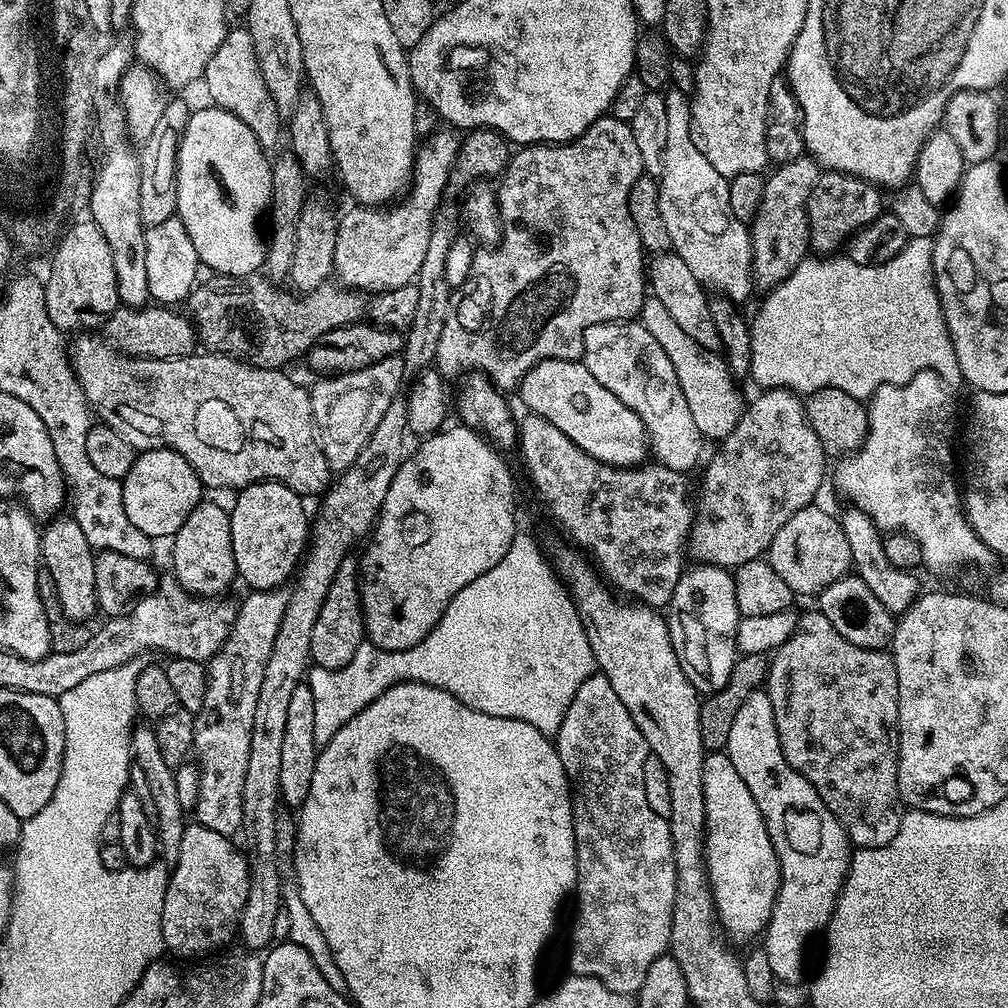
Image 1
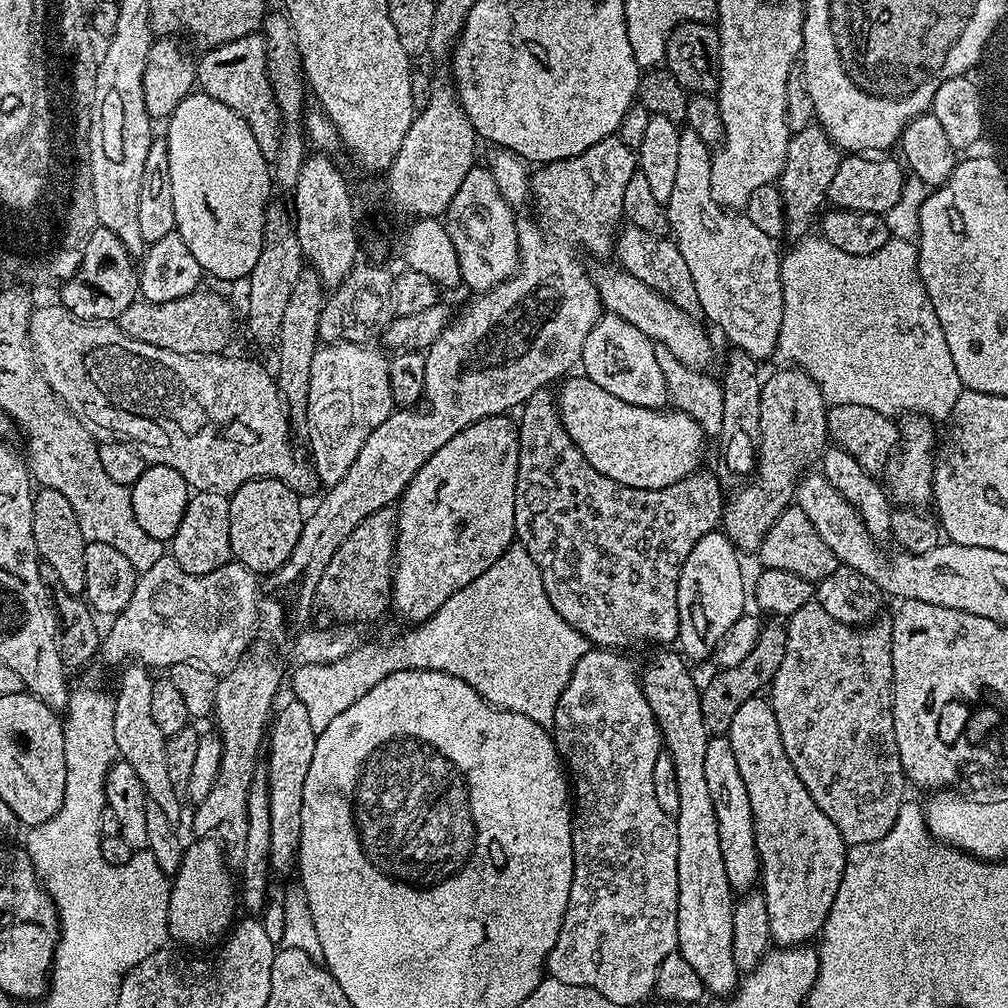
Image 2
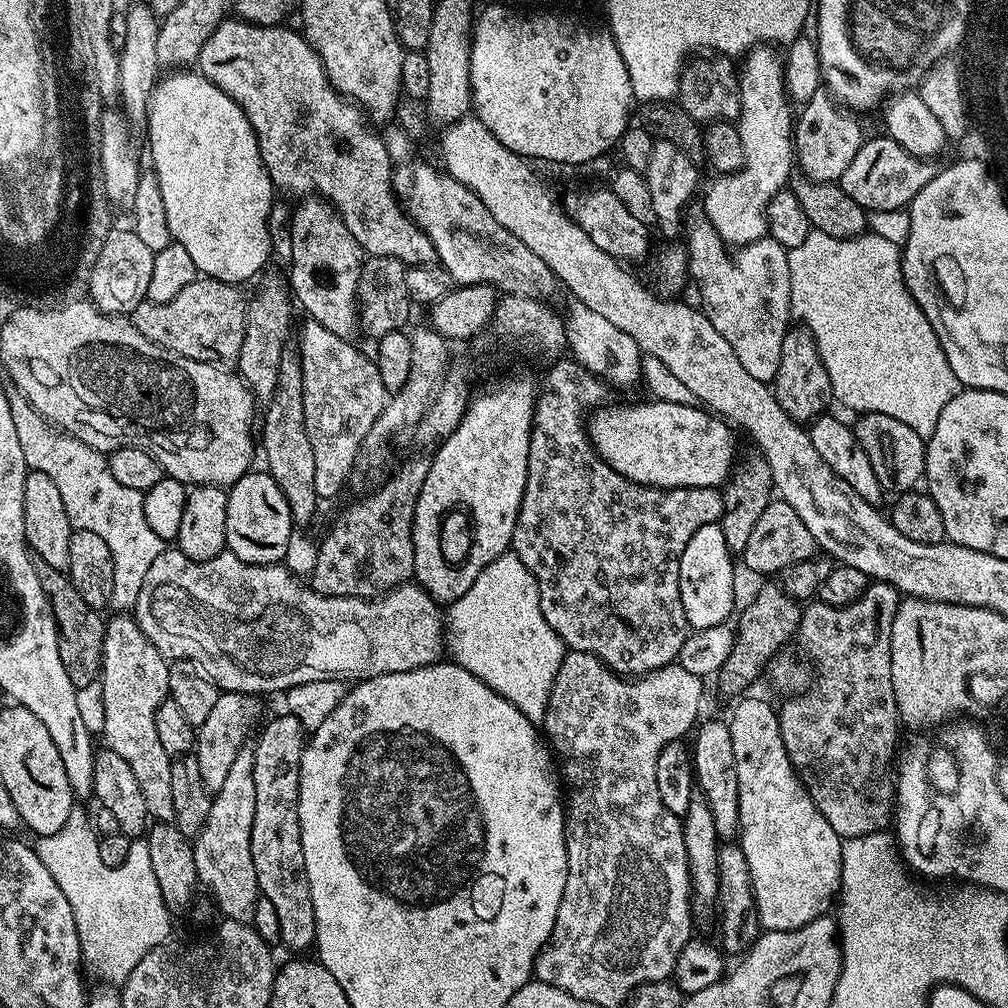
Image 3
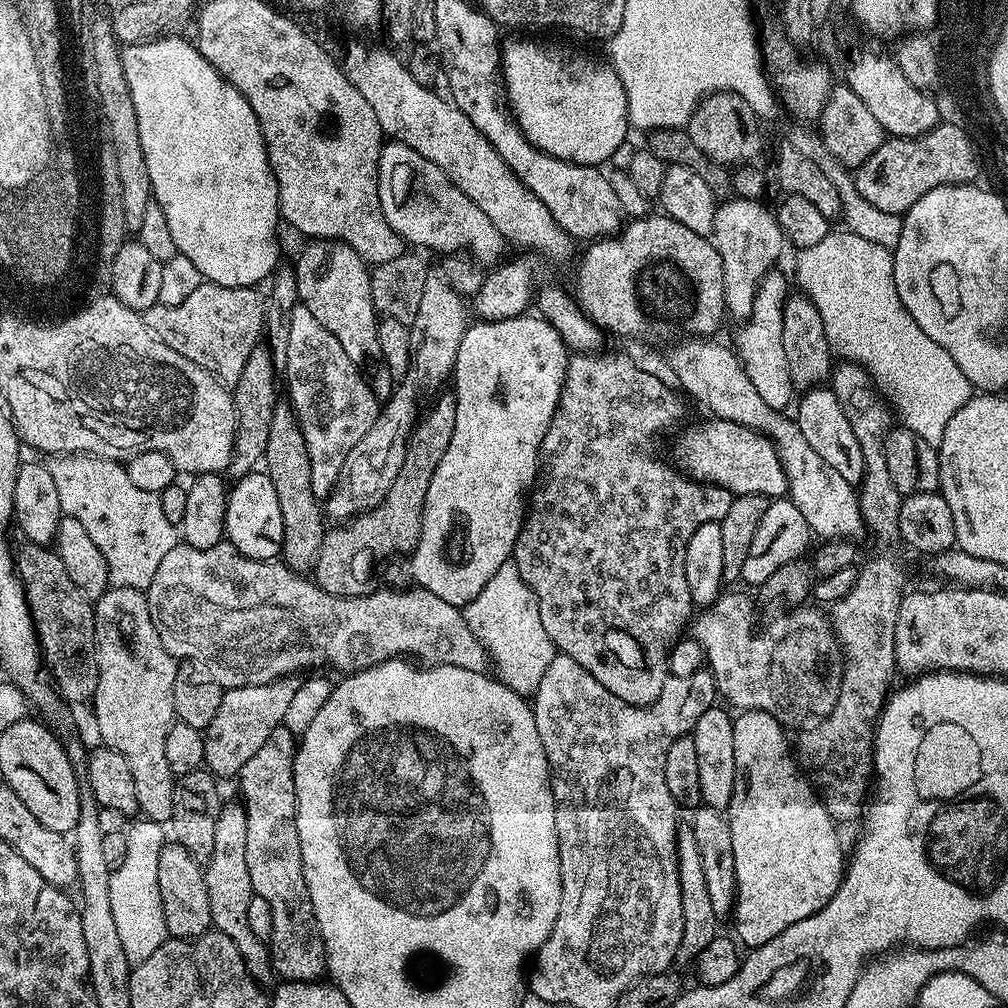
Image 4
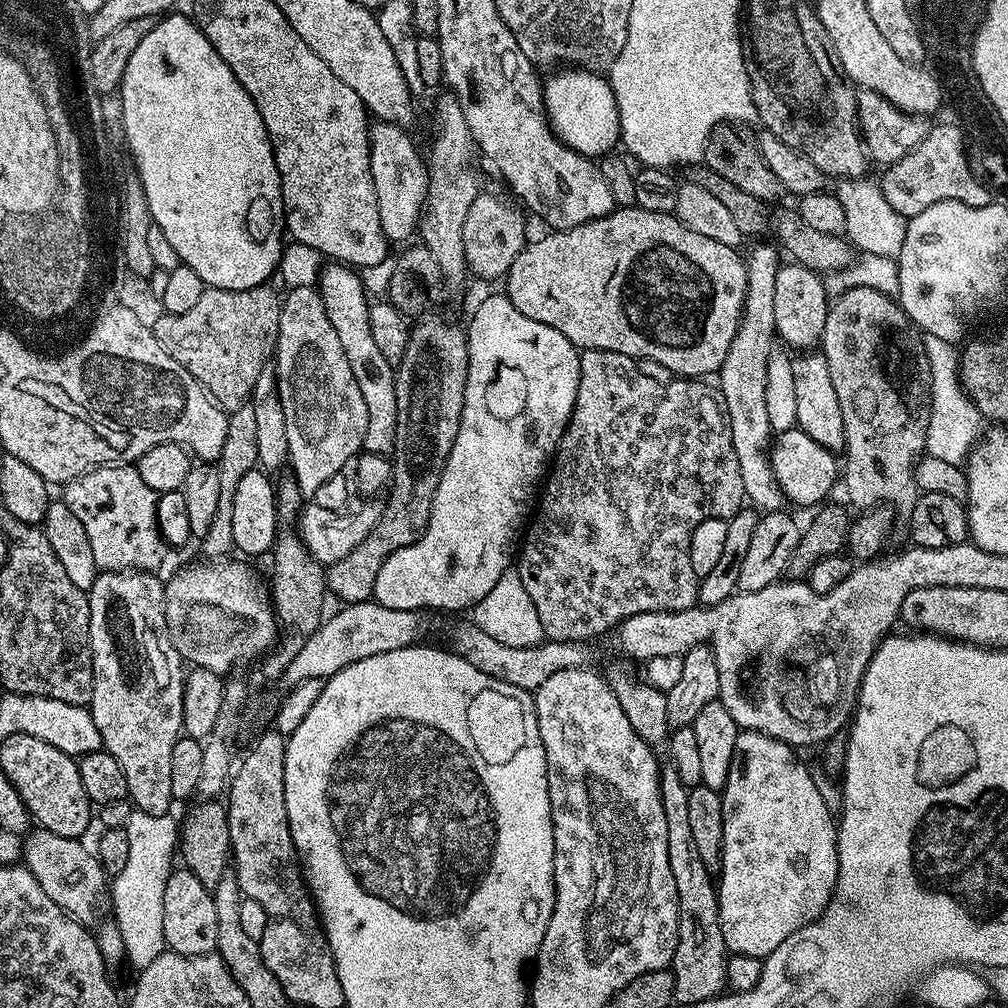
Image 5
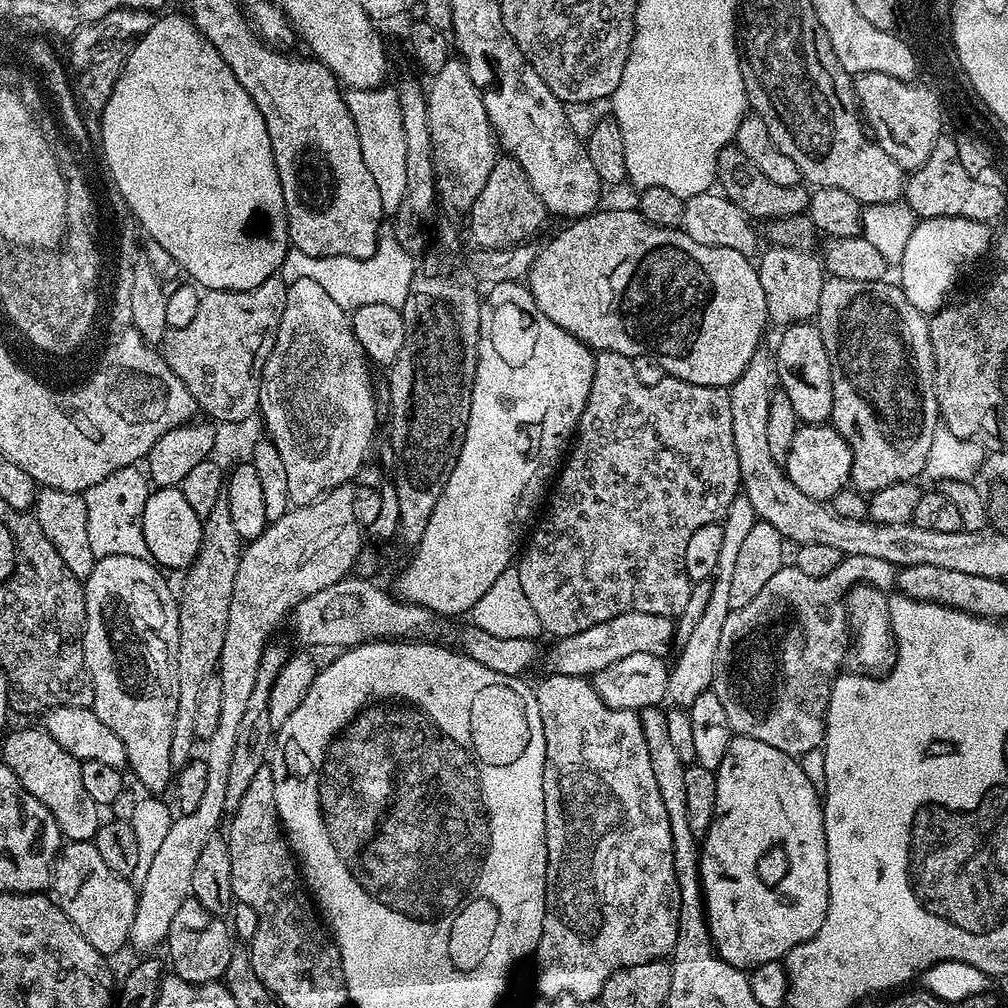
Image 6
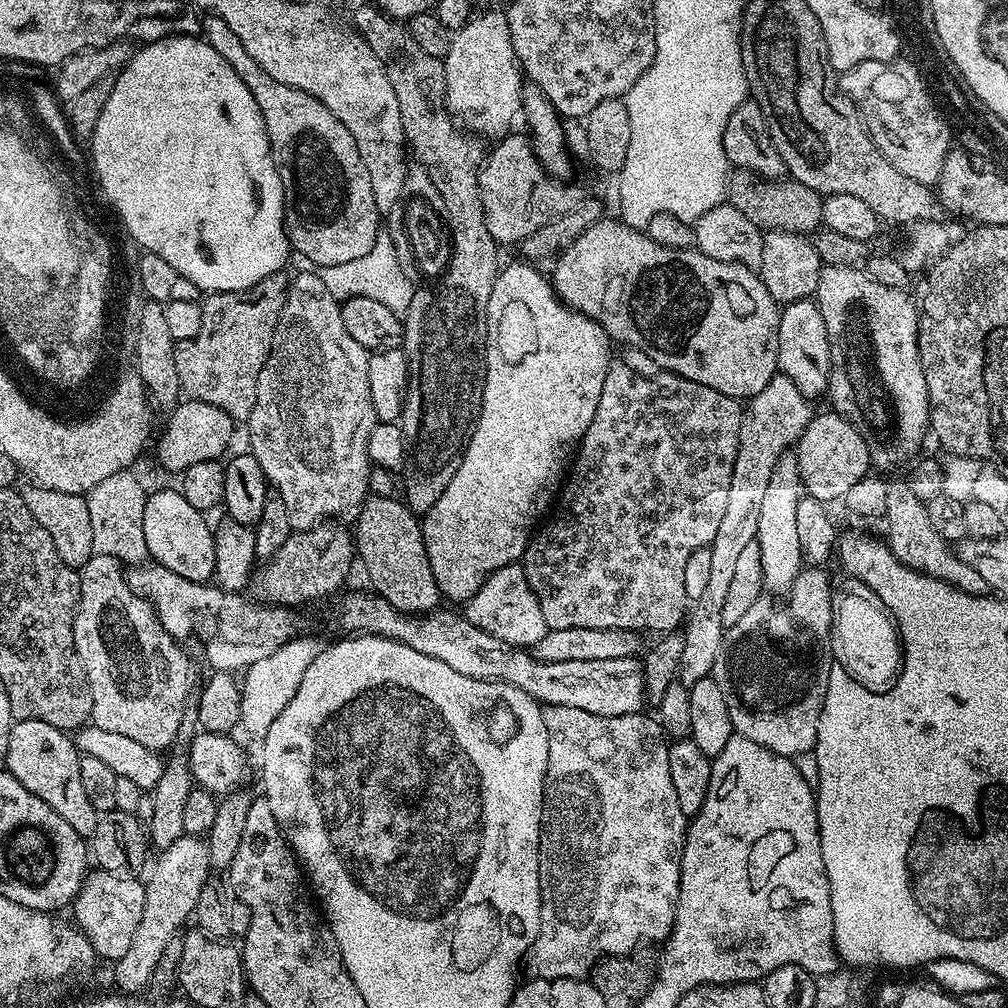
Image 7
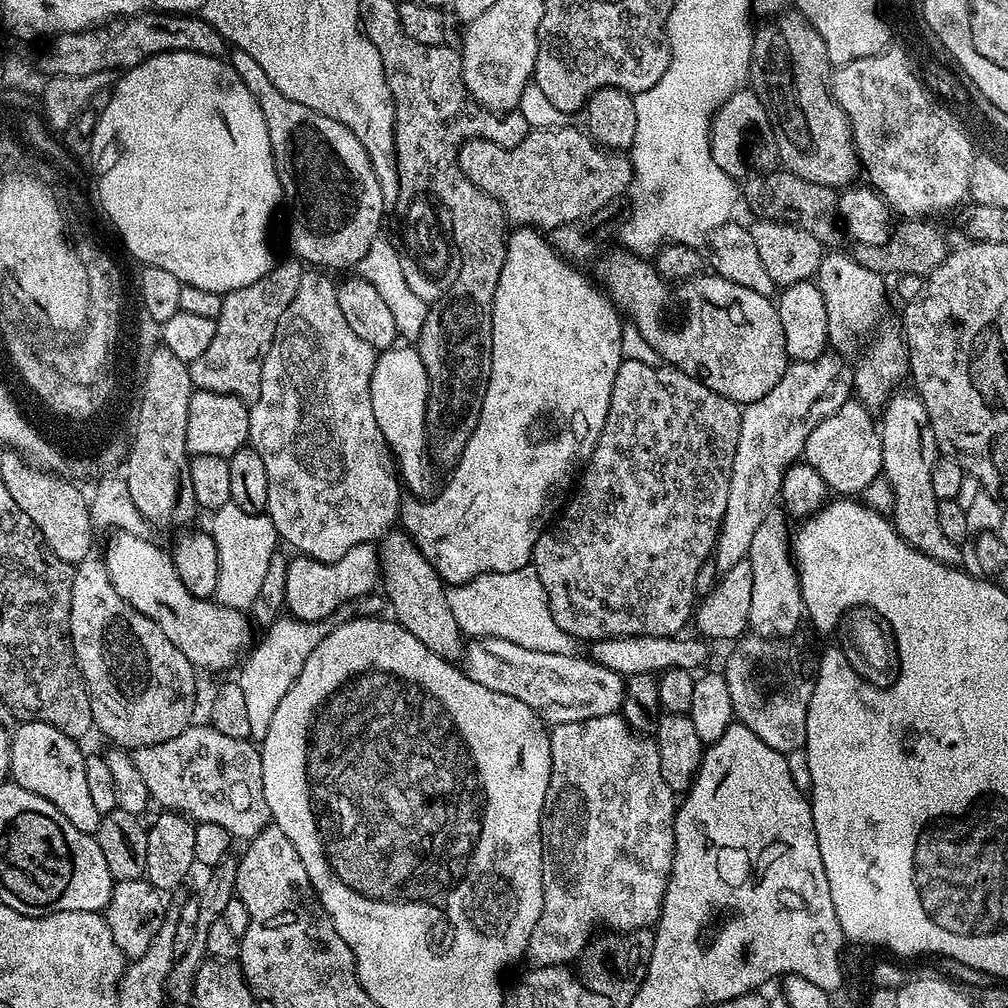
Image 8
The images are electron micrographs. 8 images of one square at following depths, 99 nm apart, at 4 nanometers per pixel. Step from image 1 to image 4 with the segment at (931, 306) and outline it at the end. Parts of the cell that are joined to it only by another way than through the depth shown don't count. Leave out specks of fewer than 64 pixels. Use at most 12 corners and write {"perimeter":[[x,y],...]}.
{"perimeter":[[847,230],[799,249],[833,353],[938,446],[972,383]]}

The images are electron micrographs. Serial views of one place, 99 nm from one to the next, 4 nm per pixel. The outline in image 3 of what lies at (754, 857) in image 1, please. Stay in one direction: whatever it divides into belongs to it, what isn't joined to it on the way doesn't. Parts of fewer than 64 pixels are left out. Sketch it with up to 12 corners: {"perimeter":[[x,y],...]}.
{"perimeter":[[723,719],[690,740],[695,787],[716,833],[740,830],[734,745]]}

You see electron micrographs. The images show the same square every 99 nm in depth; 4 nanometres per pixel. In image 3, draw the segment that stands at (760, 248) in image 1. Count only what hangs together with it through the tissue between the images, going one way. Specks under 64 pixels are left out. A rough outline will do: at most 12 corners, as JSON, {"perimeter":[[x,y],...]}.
{"perimeter":[[826,90],[794,120],[794,160],[839,182],[866,139]]}

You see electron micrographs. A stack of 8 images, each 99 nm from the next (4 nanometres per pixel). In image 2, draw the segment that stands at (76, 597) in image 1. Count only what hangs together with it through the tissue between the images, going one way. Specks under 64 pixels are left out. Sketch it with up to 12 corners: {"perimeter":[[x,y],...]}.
{"perimeter":[[33,495],[34,546],[55,583],[86,586],[85,539],[70,501]]}

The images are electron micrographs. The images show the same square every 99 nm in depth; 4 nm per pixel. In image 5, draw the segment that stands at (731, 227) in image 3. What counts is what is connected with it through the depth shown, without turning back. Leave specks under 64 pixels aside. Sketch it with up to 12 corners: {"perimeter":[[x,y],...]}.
{"perimeter":[[777,249],[746,252],[744,308],[718,373],[744,494],[784,492],[768,461],[766,366],[777,339]]}

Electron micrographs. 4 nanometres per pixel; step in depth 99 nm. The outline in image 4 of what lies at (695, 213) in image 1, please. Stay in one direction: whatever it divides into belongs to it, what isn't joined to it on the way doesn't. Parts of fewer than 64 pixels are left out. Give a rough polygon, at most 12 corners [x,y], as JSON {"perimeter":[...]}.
{"perimeter":[[769,270],[734,351],[766,406],[793,403],[782,347],[790,280]]}

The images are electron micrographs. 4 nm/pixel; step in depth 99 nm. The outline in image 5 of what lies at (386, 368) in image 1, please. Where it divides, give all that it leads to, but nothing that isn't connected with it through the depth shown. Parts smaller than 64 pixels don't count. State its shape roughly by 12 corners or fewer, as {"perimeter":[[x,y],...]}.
{"perimeter":[[315,287],[283,293],[287,463],[312,498],[363,449],[365,399]]}

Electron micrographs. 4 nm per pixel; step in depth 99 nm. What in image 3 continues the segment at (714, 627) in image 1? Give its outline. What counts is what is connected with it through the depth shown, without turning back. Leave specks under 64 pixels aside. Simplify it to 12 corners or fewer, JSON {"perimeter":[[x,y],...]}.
{"perimeter":[[719,523],[686,542],[678,566],[689,629],[729,623],[734,554]]}

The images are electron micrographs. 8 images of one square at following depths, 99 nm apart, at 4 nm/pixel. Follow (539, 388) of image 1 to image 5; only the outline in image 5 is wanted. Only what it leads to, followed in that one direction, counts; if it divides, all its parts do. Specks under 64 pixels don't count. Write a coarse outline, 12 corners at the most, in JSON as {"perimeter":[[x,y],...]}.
{"perimeter":[[794,427],[768,461],[789,505],[815,509],[837,487],[837,457]]}

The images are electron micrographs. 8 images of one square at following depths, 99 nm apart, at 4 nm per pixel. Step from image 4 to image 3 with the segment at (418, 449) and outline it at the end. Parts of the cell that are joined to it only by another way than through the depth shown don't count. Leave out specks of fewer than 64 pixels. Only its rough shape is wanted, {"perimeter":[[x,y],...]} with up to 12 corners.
{"perimeter":[[431,455],[350,505],[316,552],[323,596],[413,579],[414,506]]}

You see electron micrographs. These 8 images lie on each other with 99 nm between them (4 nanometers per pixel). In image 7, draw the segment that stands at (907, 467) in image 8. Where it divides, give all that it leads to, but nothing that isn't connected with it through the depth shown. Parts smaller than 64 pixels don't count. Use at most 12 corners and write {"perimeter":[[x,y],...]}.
{"perimeter":[[892,480],[886,543],[907,568],[974,596],[986,578],[930,526],[911,483]]}

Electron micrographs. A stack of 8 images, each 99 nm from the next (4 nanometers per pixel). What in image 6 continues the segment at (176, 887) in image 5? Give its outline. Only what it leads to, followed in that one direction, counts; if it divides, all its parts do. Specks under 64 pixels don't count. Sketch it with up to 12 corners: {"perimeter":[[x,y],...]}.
{"perimeter":[[186,898],[170,921],[174,975],[223,981],[234,951],[225,921]]}

